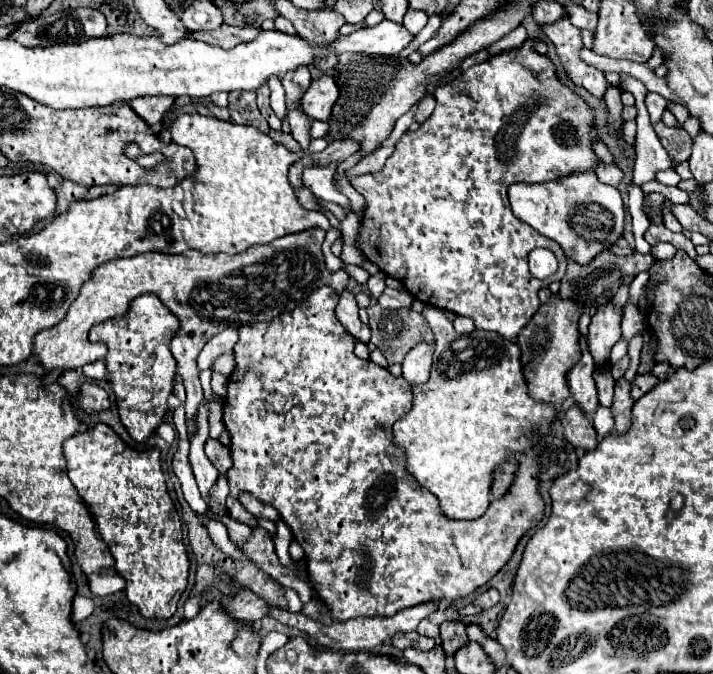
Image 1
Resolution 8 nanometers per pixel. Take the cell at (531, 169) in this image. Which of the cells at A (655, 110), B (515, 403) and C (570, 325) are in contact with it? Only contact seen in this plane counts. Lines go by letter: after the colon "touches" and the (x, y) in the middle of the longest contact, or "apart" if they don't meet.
A: apart
B: touches (497, 333)
C: touches (527, 323)

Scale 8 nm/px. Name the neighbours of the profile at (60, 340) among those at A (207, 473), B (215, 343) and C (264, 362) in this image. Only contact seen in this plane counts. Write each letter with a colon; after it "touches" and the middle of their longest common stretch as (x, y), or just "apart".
A: touches (193, 418)
B: touches (207, 342)
C: touches (294, 307)

